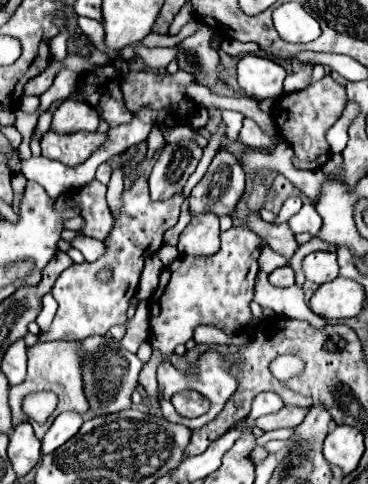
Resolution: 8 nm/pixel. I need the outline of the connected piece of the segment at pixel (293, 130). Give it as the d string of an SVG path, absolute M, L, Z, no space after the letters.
M324 75L320 81L314 81L304 91L286 93L282 99L276 101L272 107L272 119L276 121L282 137L292 145L294 159L292 163L296 169L322 169L322 165L330 157L330 147L326 143L326 131L340 119L344 107L346 107L346 89L338 85L330 75Z

